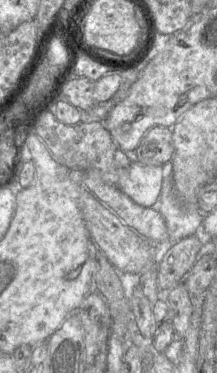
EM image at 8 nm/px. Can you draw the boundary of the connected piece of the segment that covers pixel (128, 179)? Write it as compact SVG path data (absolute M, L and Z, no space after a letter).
M135 161L116 186L138 205L151 207L161 193L163 179L162 165L146 165Z

